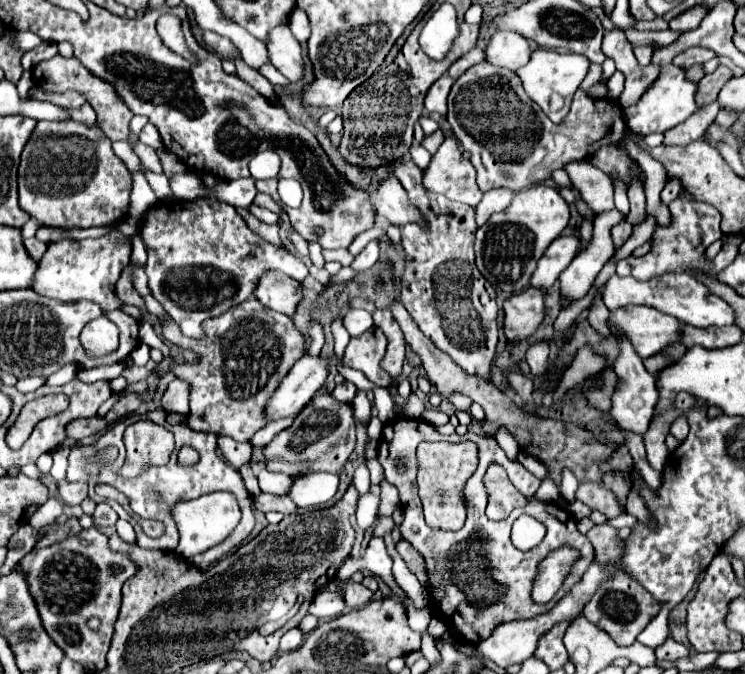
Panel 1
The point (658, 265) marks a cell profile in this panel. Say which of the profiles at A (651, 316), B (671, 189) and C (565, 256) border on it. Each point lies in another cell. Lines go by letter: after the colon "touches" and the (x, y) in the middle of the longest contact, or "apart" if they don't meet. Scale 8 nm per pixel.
A: apart
B: touches (673, 198)
C: apart

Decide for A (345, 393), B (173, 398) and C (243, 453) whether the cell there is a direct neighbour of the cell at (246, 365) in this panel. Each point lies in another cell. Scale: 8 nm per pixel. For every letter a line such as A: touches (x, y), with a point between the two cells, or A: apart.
A: apart
B: touches (188, 392)
C: touches (233, 438)

